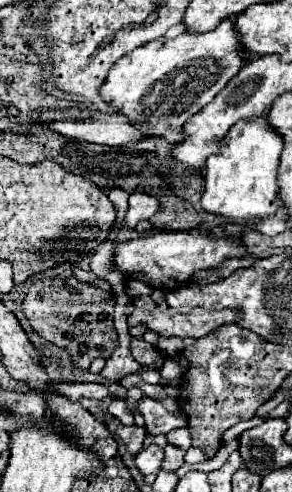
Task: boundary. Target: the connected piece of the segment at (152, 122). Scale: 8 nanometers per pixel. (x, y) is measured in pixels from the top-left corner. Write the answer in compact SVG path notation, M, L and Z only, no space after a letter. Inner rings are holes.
M234 17L224 19L214 31L184 31L174 39L154 39L118 59L100 95L116 109L122 109L124 115L148 135L162 137L164 131L182 127L222 91L240 67L246 65L244 53L240 35L234 31Z

